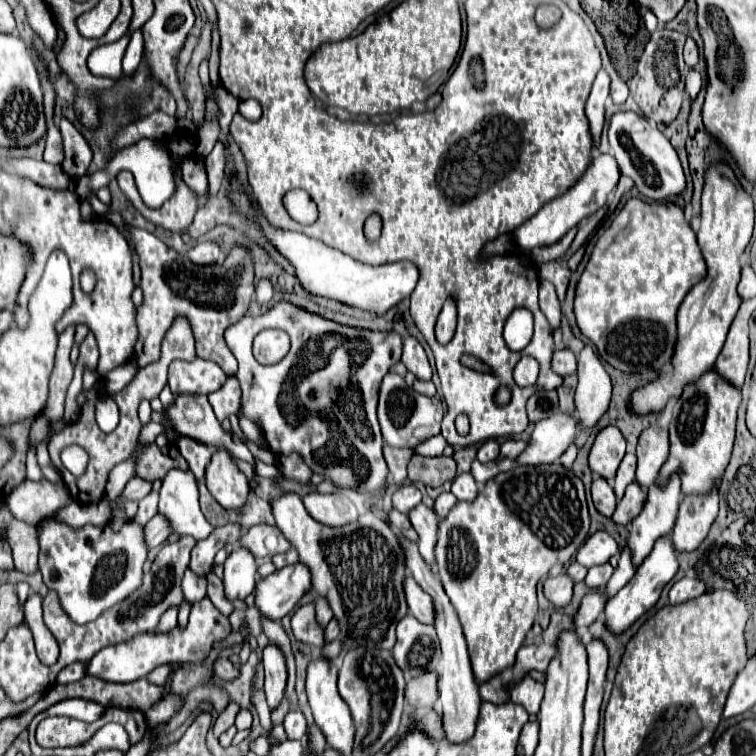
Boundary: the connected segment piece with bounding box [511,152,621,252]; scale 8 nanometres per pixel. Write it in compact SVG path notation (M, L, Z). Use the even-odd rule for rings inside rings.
M601 152L593 154L593 162L585 170L585 174L565 194L561 194L553 202L545 204L533 218L529 218L517 230L513 230L513 234L511 234L513 242L517 242L517 246L521 246L523 250L529 252L535 246L549 246L549 244L561 240L575 224L579 224L585 216L597 212L605 204L609 192L615 190L619 178L621 178L621 172L611 154L601 154Z

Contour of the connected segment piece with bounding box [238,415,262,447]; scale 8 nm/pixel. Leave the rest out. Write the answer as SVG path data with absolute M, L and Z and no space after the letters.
M238 415L238 420L239 425L246 437L251 441L256 442L260 447L262 447L261 434L259 434L259 430L257 430L257 427L255 426L255 424L253 424L253 421L247 419L242 415Z

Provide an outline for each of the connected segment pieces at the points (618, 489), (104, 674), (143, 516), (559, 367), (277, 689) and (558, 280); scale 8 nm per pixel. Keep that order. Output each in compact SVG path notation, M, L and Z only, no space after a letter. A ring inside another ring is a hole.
M627 452L619 470L617 470L617 476L613 480L613 490L617 494L617 500L623 498L625 488L635 480L635 470L637 470L637 458L635 458L633 452Z
M205 596L203 600L193 602L187 626L175 626L169 632L141 632L127 642L107 646L91 658L87 674L109 682L133 682L145 678L153 668L167 662L205 662L209 658L213 644L223 642L229 634L229 620L213 606L209 596Z
M151 492L139 502L139 510L135 514L135 520L141 524L147 524L155 514L157 514L157 504L159 504L159 492Z
M557 350L553 352L553 362L551 362L551 368L555 374L559 374L561 378L573 374L577 370L577 360L575 360L575 354L571 350Z
M267 646L263 650L263 666L265 666L265 696L271 710L275 710L285 692L287 682L287 670L285 670L285 658L281 658L281 652L277 646Z
M545 262L545 264L537 266L537 272L539 272L539 278L545 278L545 280L553 282L553 286L557 290L557 298L563 300L565 292L567 292L567 282L569 282L571 270L561 266L559 262Z

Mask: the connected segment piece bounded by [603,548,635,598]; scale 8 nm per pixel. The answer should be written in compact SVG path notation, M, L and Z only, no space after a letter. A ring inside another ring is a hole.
M625 548L625 550L621 552L621 556L619 556L619 564L617 564L613 576L609 578L607 586L603 588L603 590L605 590L605 596L607 596L607 598L613 598L613 596L633 578L633 574L635 574L635 570L633 570L633 564L629 562L629 550Z

